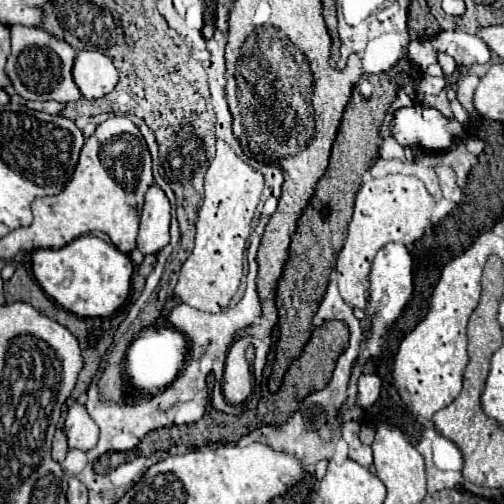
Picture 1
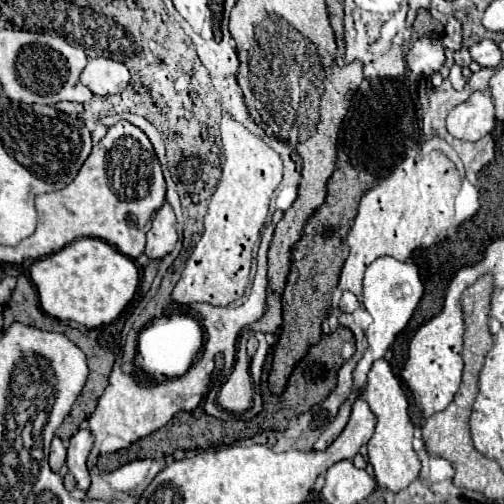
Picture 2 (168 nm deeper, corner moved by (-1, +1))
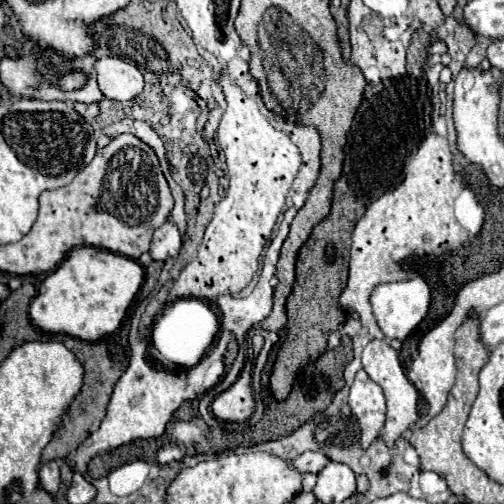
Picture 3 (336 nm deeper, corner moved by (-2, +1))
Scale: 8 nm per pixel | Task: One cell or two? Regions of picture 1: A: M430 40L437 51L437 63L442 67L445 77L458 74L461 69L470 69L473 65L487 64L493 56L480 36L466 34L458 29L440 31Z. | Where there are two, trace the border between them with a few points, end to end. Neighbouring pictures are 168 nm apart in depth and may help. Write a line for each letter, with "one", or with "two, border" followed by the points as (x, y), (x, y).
A: two, border (437, 53), (444, 52), (448, 54), (461, 68)

